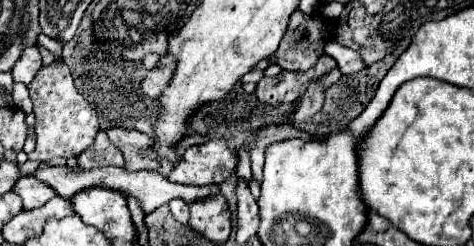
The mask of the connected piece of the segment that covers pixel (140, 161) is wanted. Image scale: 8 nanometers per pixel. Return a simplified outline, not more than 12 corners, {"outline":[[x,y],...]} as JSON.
{"outline":[[107,129],[123,151],[125,169],[159,171],[157,159],[143,157],[151,137],[135,129]]}

